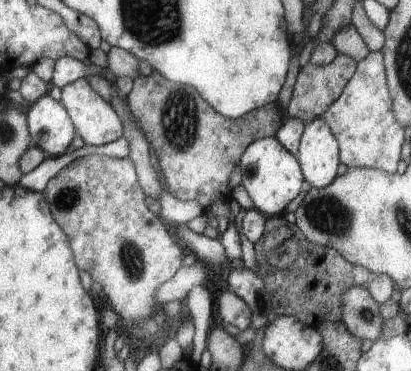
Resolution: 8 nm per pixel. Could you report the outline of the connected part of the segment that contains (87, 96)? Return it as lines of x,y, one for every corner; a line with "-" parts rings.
84,78
65,86
62,89
60,104
70,114
71,121
74,122
75,129
78,130
79,137
85,144
105,145
123,137
122,118
115,112
113,106
105,97
101,97

